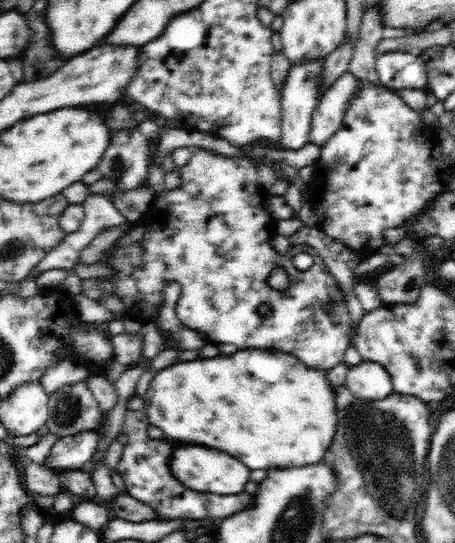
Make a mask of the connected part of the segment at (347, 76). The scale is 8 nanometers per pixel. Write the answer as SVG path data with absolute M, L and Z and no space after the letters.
M349 70L333 80L312 114L309 143L319 148L327 144L327 140L343 126L343 118L362 85L363 81Z

